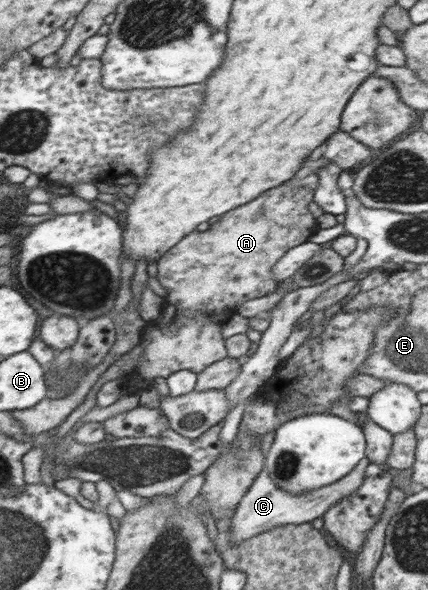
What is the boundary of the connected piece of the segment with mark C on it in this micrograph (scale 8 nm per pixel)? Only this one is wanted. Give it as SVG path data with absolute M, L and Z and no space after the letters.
M364 456L364 458L361 459L347 475L341 477L340 480L314 489L313 491L307 491L301 495L293 495L288 491L283 491L283 489L276 487L273 481L270 480L265 468L263 468L255 476L249 489L247 489L237 504L237 507L234 509L231 517L231 537L229 537L231 544L237 544L244 539L250 539L270 527L285 524L297 525L300 523L310 523L314 518L317 519L317 517L321 517L334 503L351 495L361 485L361 482L365 478L364 471L367 464L369 464L368 456Z

